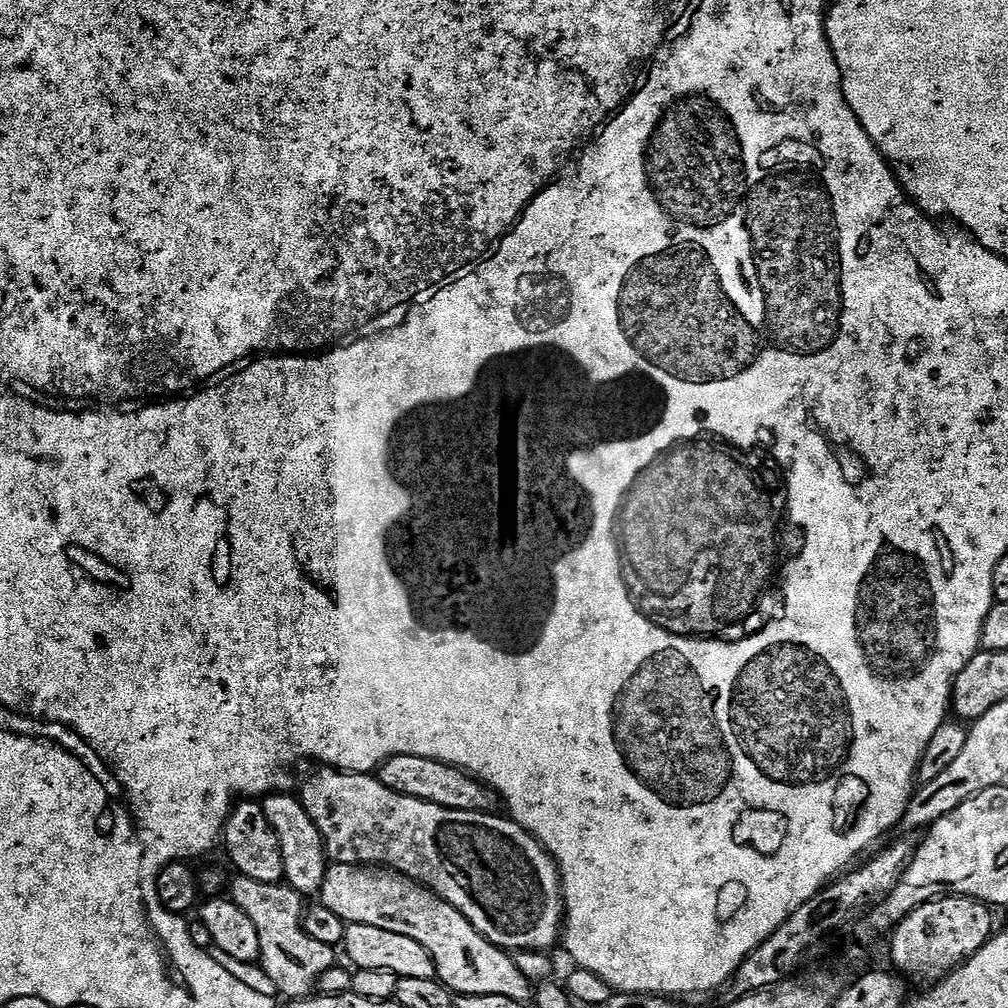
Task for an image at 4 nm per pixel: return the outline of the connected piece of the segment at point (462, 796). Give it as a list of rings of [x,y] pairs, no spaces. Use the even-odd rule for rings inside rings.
[[[402,754],[390,758],[385,764],[380,765],[378,778],[382,782],[382,786],[386,786],[398,794],[406,794],[410,798],[430,802],[434,806],[463,812],[490,813],[495,813],[498,808],[498,797],[487,784],[477,780],[471,772],[465,772],[464,769],[456,768],[453,764],[446,762],[418,758],[414,754]]]

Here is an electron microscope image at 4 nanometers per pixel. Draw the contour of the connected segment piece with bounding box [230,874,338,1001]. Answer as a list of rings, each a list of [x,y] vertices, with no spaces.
[[[236,874],[231,877],[232,893],[230,899],[237,904],[254,922],[258,929],[258,946],[260,959],[258,961],[264,969],[266,978],[274,982],[277,993],[282,997],[288,996],[289,1001],[302,1000],[313,995],[318,978],[326,974],[337,963],[337,949],[326,946],[326,942],[314,942],[310,934],[304,929],[305,897],[299,896],[291,886],[283,882],[271,884],[270,882],[254,882],[254,878]]]

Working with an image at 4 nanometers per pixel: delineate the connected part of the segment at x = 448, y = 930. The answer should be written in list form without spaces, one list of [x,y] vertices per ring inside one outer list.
[[[332,864],[326,874],[326,882],[322,882],[322,890],[318,897],[334,914],[338,914],[345,925],[361,924],[362,926],[378,926],[378,930],[391,930],[394,934],[406,934],[406,938],[414,938],[421,946],[426,946],[430,958],[434,958],[437,977],[452,993],[466,994],[502,994],[505,998],[531,1001],[534,996],[533,985],[518,970],[509,953],[492,944],[471,924],[454,906],[446,903],[430,888],[424,887],[409,876],[395,872],[392,868],[369,866],[366,864]]]

